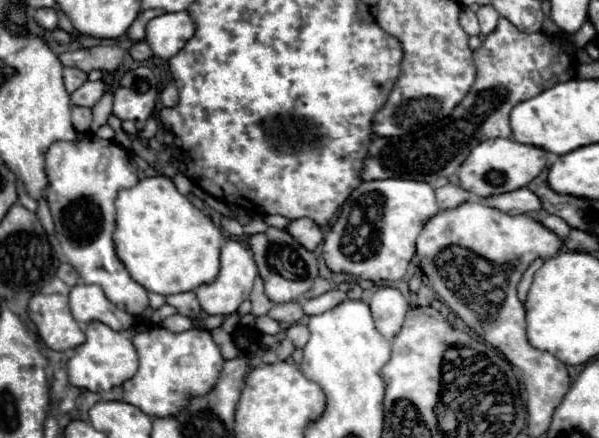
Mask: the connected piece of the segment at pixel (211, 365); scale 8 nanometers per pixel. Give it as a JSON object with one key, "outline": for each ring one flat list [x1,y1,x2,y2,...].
{"outline":[[152,326,136,332,132,342,140,358,140,368,122,384,124,402,134,404,154,418,174,416,174,412,182,408,182,400,186,400,186,396,206,396,206,392,214,388,224,364,220,348,204,328,170,332,162,326]]}

